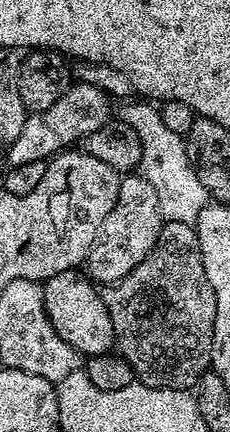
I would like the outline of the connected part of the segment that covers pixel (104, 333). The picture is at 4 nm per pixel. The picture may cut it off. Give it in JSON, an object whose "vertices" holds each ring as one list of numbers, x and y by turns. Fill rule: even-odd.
{"vertices":[[68,270,46,278,43,293,51,328,55,328,57,335,67,340,71,348,75,348,83,356,107,354,114,349,113,325,101,299,101,290,84,273]]}

